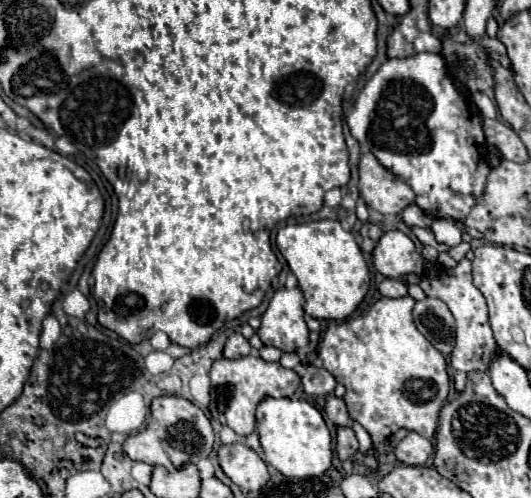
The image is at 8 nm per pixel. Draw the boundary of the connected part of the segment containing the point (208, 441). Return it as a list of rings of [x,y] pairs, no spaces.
[[[164,395],[152,399],[150,407],[150,423],[142,433],[130,435],[124,441],[124,453],[132,461],[142,461],[148,465],[164,465],[164,467],[180,467],[186,461],[196,463],[198,459],[204,459],[210,455],[214,445],[214,431],[200,407],[190,403],[184,397],[178,395]]]

